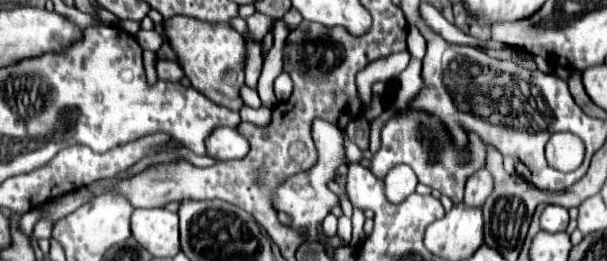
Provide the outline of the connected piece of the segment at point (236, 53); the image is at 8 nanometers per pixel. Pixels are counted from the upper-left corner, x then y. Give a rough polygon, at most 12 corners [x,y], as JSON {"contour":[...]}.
{"contour":[[186,16],[164,32],[192,86],[238,112],[246,42]]}

